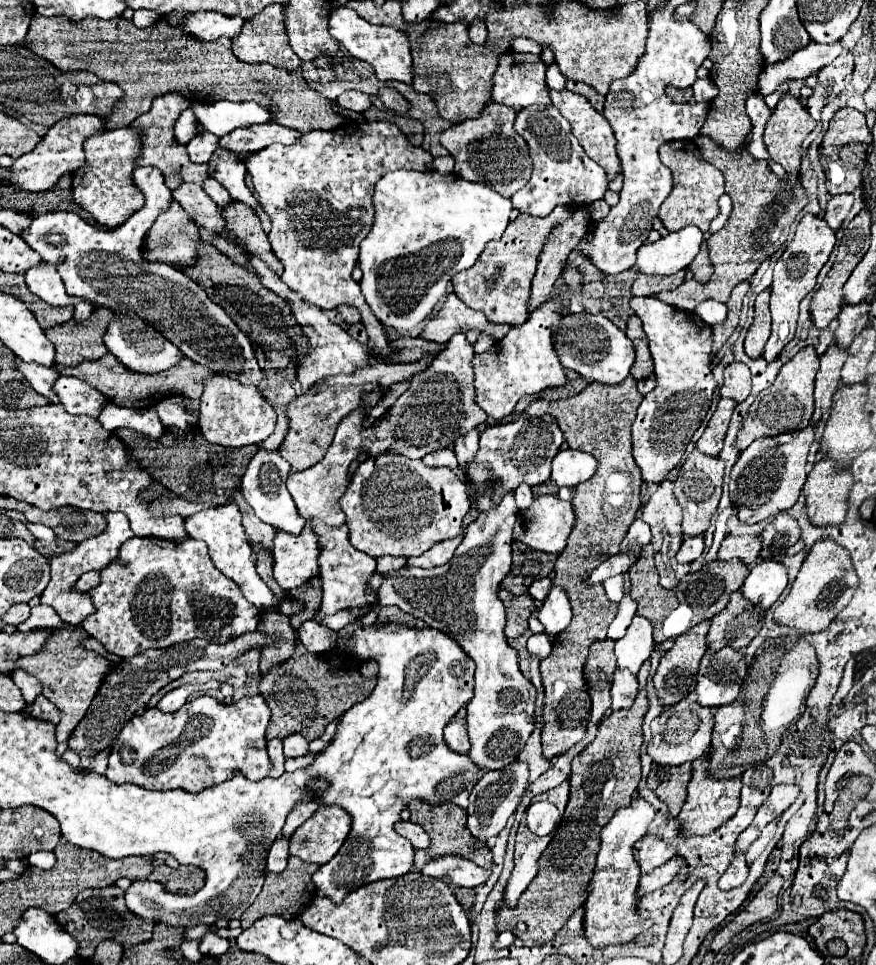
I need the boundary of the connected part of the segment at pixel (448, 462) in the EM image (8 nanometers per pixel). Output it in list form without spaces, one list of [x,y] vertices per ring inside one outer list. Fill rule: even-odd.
[[[440,449],[440,451],[428,453],[422,461],[424,461],[428,467],[450,467],[450,469],[456,469],[456,467],[458,467],[452,449]]]

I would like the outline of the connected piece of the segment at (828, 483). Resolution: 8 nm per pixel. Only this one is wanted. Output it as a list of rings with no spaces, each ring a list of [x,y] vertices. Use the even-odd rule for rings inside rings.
[[[820,459],[808,473],[806,485],[802,489],[806,501],[804,509],[812,525],[828,527],[840,525],[848,511],[848,491],[852,477],[848,467],[834,473],[834,463],[830,459]]]

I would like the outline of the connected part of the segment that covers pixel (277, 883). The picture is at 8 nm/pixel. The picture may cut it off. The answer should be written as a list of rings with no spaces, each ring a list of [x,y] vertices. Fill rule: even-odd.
[[[290,857],[288,867],[282,873],[278,873],[278,875],[266,873],[266,883],[262,887],[262,893],[258,895],[258,901],[240,917],[240,927],[248,929],[256,919],[264,917],[264,915],[280,915],[280,917],[286,917],[286,919],[296,919],[298,911],[306,903],[310,903],[316,895],[316,889],[314,889],[314,883],[312,883],[312,875],[316,871],[318,871],[318,865],[304,863],[298,857]]]

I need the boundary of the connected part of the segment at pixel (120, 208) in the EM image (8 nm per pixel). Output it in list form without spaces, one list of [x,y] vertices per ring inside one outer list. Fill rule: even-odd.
[[[124,127],[106,131],[102,135],[94,135],[84,145],[86,151],[86,165],[80,167],[74,177],[74,201],[84,207],[100,225],[110,229],[122,225],[130,213],[142,207],[142,193],[130,185],[130,173],[134,171],[136,163],[134,157],[138,155],[138,135]]]

